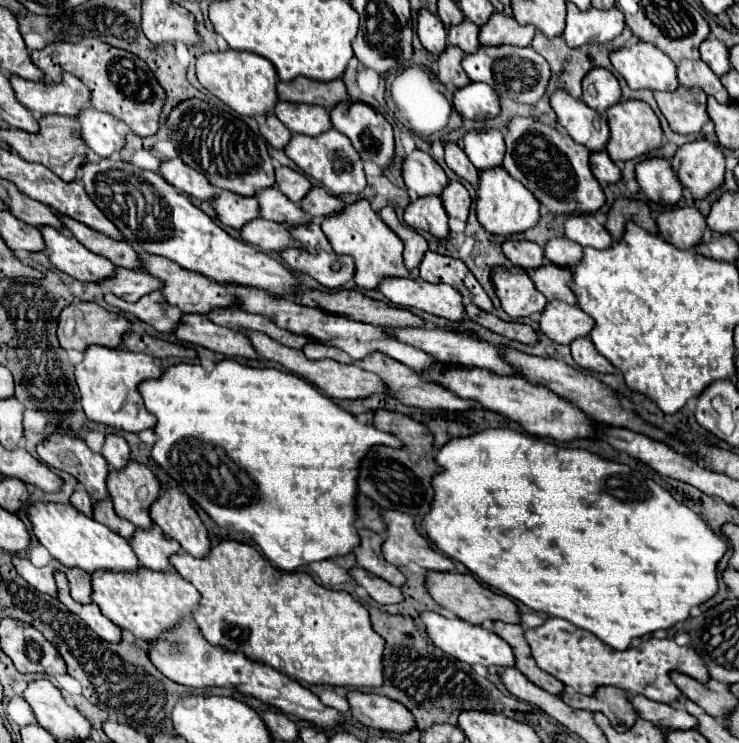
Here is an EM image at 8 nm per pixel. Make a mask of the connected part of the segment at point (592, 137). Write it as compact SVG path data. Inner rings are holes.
M555 89L549 97L551 109L557 115L557 123L573 137L573 141L589 147L591 151L603 151L609 141L609 127L597 111L587 107L581 99L575 99L565 89ZM599 119L599 127L595 127Z

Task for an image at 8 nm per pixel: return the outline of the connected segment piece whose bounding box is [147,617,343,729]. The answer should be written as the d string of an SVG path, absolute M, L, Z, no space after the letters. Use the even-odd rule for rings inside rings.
M183 617L181 621L177 621L177 625L169 627L165 633L161 633L157 639L153 639L149 643L147 655L151 659L151 663L171 681L177 681L179 685L185 687L193 687L193 689L203 689L203 687L235 687L241 693L247 693L251 697L257 697L269 705L273 705L275 709L283 711L283 713L291 713L297 715L313 725L319 727L335 727L343 715L337 709L325 707L317 695L313 695L309 689L301 687L295 679L287 677L285 673L251 661L247 657L243 657L241 653L231 653L223 647L211 645L201 629L197 627L197 623L191 617Z

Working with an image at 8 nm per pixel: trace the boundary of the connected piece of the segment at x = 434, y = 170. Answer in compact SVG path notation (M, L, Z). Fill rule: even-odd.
M415 149L403 159L401 177L405 181L405 187L423 195L439 195L441 189L449 183L445 171L439 167L439 163L425 151Z

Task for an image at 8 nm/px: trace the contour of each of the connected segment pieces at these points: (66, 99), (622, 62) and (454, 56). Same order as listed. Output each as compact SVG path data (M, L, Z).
M63 75L61 83L37 83L37 81L27 81L21 77L11 77L13 91L23 105L35 113L41 115L67 115L67 117L77 117L83 109L91 107L91 93L87 87L73 75Z
M639 41L609 55L613 67L625 77L631 89L671 91L679 87L675 63L653 43Z
M447 45L445 51L439 55L439 59L437 59L437 79L443 85L461 89L461 85L469 83L469 77L461 67L463 57L465 57L465 53L461 49L453 47L453 45Z

